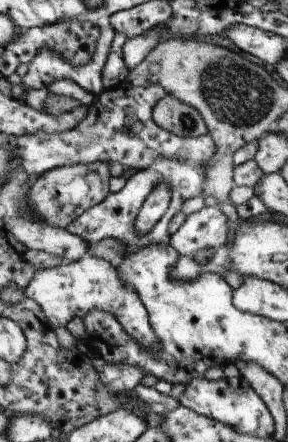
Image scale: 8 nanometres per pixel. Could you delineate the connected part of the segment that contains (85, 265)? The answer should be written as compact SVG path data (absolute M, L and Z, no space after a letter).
M87 253L76 262L64 262L62 266L55 268L41 268L39 272L35 272L28 285L29 298L41 306L46 320L54 328L67 327L75 316L83 317L91 310L105 310L117 320L125 334L137 342L143 352L151 356L157 356L161 352L161 342L153 332L141 298L137 296L137 292L133 292L133 288L121 284L117 270L107 260Z

